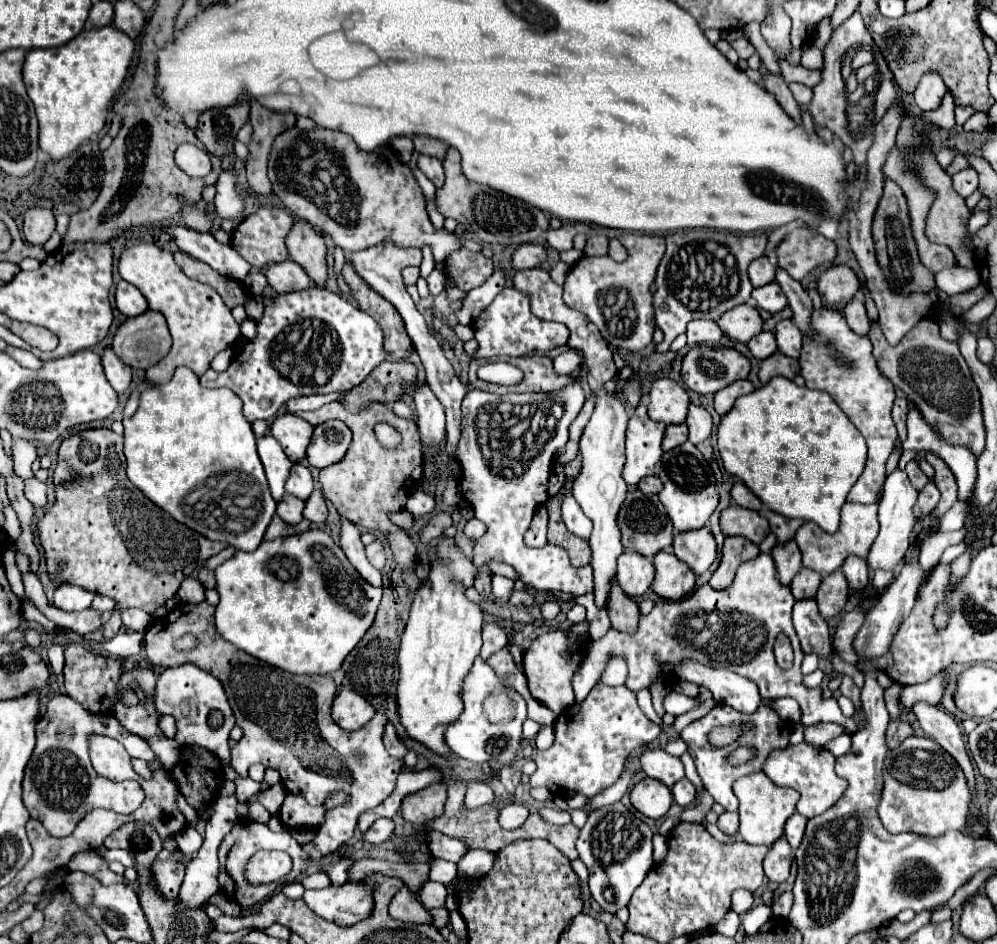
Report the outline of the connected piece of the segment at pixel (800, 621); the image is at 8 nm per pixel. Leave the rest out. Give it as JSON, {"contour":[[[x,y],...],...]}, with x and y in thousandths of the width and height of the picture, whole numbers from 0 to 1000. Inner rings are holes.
{"contour":[[[801,636],[795,642],[795,661],[807,693],[819,693],[823,697],[836,695],[831,665],[823,655],[817,636]]]}

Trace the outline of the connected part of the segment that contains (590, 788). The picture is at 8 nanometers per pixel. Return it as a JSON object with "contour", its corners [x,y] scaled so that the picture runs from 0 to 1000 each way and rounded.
{"contour":[[[599,725],[587,742],[569,748],[555,767],[557,784],[553,792],[541,794],[537,799],[539,816],[533,820],[533,833],[547,833],[555,841],[573,845],[577,841],[585,841],[589,845],[599,843],[607,835],[611,835],[623,820],[625,807],[633,792],[655,786],[663,771],[655,767],[639,748],[637,733],[631,729],[613,729],[607,725]]]}

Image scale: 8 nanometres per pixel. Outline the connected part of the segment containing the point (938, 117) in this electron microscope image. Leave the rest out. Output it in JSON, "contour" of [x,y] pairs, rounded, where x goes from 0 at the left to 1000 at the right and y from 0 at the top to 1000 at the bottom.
{"contour":[[[950,97],[950,100],[946,102],[944,110],[942,110],[938,117],[928,119],[926,125],[928,125],[930,129],[934,129],[934,131],[940,131],[940,133],[948,136],[948,138],[954,138],[954,136],[958,133],[958,121],[956,121],[956,117],[958,117],[958,106],[956,106],[954,97]]]}

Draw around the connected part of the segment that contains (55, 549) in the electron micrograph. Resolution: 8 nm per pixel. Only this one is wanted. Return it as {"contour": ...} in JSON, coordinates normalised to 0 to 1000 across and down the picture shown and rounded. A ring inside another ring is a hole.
{"contour":[[[105,453],[103,460],[97,456],[81,456],[65,464],[57,477],[57,496],[53,502],[57,530],[51,538],[45,540],[37,555],[39,576],[45,583],[47,597],[51,597],[55,589],[63,589],[63,593],[67,593],[67,602],[63,602],[63,610],[59,610],[55,621],[67,617],[117,636],[119,646],[141,644],[151,650],[159,640],[165,640],[178,629],[178,623],[186,610],[202,602],[208,591],[228,581],[228,574],[214,574],[204,566],[188,559],[186,555],[174,551],[165,540],[155,536],[129,511],[125,494],[123,462],[109,453]]]}

